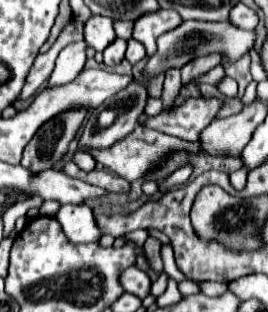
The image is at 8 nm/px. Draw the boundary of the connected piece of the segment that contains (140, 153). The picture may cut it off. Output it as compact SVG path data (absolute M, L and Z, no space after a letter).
M137 126L131 134L127 134L125 138L121 138L121 142L117 142L117 146L109 146L109 148L105 148L105 150L89 150L89 154L99 162L99 164L103 164L105 168L109 168L111 172L115 172L117 176L121 176L121 178L125 178L125 180L137 180L137 178L143 178L145 176L145 172L149 172L151 168L155 168L169 152L173 152L173 150L189 150L189 152L201 152L201 154L205 154L203 150L201 150L201 144L199 142L183 142L183 140L179 140L179 138L173 138L173 136L169 136L169 134L161 134L161 132L157 132L157 130L149 130L147 126Z

